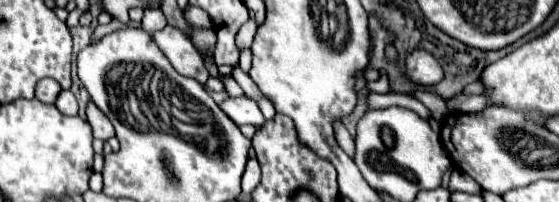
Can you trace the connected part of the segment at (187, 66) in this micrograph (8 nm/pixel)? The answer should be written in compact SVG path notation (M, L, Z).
M167 25L165 29L153 33L155 43L159 45L159 49L167 55L167 59L171 61L171 65L185 77L193 77L199 83L205 83L209 73L203 65L203 59L199 55L199 51L193 47L193 43L189 41L189 37L179 31L177 27Z

